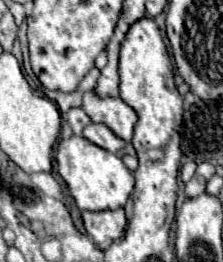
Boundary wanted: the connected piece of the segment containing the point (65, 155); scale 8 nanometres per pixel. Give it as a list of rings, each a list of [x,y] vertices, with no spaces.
[[[71,136],[69,140],[59,142],[55,158],[57,158],[57,170],[67,182],[69,194],[81,212],[119,210],[125,206],[133,190],[133,174],[127,170],[127,166],[119,156],[87,142],[83,136]]]

